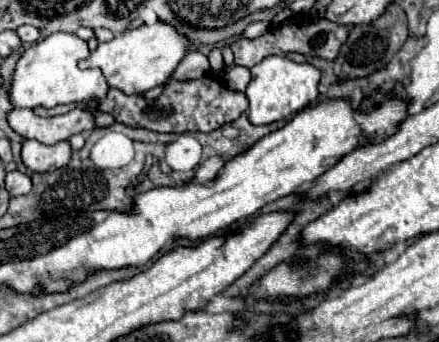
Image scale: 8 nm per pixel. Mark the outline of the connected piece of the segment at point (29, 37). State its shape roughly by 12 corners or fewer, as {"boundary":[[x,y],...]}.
{"boundary":[[20,26],[16,32],[24,44],[34,44],[40,30],[34,26]]}

